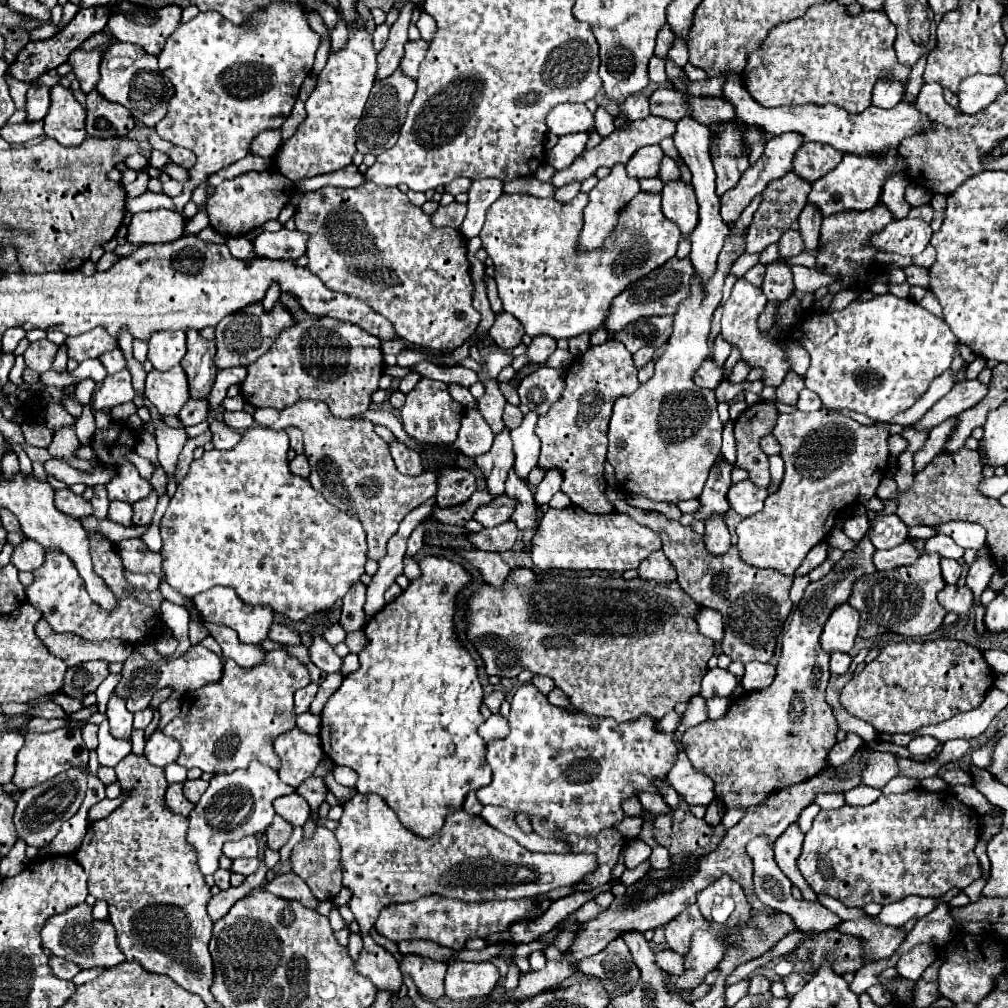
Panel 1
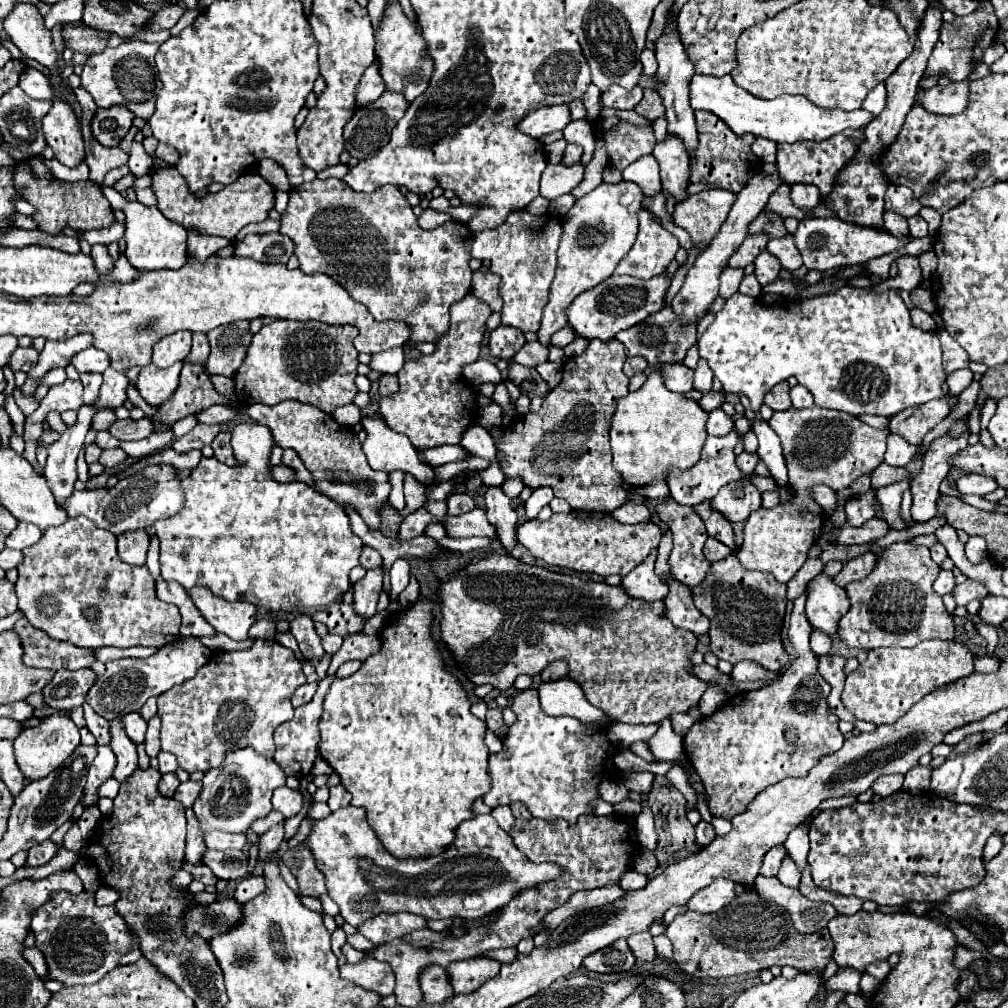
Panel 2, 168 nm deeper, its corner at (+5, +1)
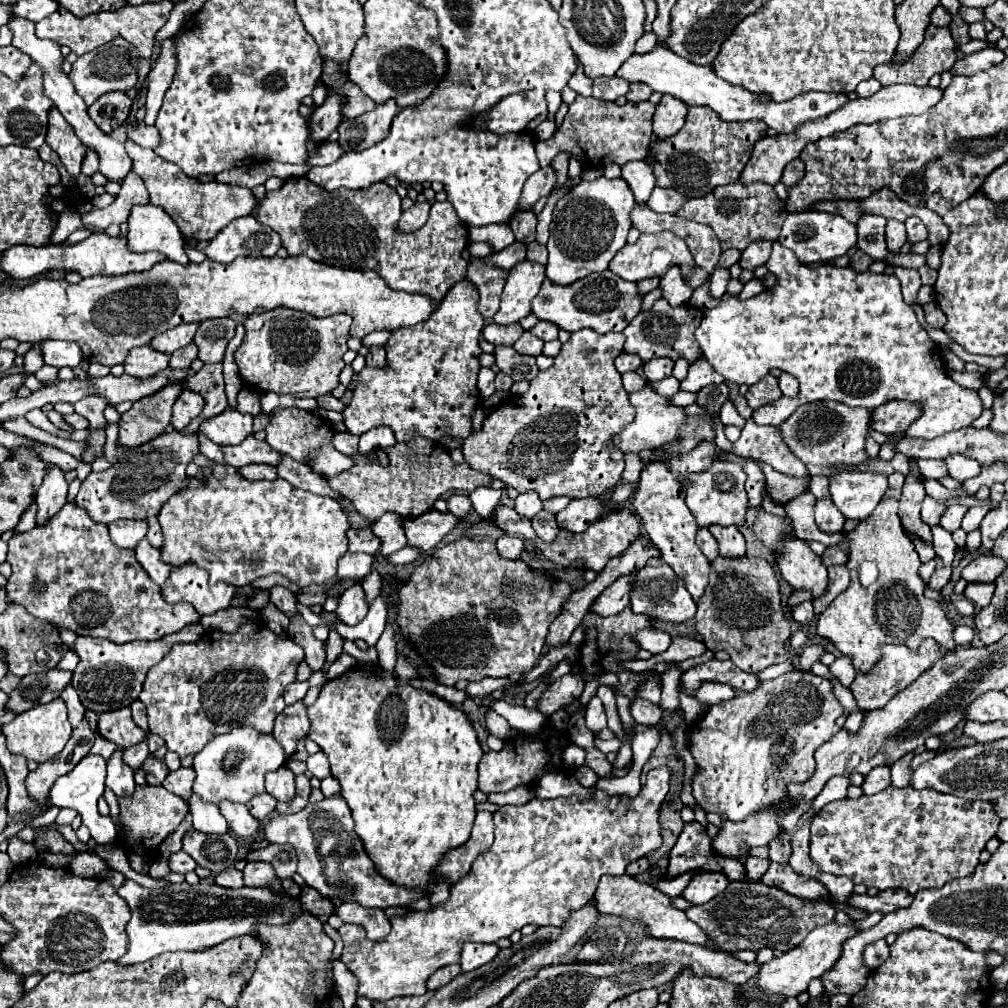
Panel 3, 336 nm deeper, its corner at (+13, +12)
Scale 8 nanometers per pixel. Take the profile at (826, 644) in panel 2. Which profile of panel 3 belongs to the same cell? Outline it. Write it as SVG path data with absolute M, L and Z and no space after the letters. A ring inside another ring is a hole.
M805 600L805 602L801 602L793 612L793 620L801 626L801 628L805 628L805 626L809 626L811 624L811 620L813 620L813 616L815 616L815 612L813 612L813 604L811 604L811 600Z

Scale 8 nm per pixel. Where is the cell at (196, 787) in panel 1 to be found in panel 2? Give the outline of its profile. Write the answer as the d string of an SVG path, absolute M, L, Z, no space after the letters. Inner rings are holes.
M185 781L185 783L181 783L181 785L177 787L175 799L177 799L179 803L183 803L185 807L191 807L199 793L201 793L201 781Z

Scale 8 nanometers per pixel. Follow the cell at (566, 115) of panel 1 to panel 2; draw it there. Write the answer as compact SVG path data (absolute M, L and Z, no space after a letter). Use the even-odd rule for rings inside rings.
M553 105L553 107L541 107L537 111L529 111L521 123L517 123L517 129L533 139L539 139L541 135L563 131L571 123L569 107L567 105Z

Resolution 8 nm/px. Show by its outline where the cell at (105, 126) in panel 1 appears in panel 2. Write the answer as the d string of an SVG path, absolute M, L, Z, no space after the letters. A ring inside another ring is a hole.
M109 107L109 109L99 109L91 121L91 129L95 139L105 145L113 147L119 145L119 141L127 135L133 123L133 113L127 107Z

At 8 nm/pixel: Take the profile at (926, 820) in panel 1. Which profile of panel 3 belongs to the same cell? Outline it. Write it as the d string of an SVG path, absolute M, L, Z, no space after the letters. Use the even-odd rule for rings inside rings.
M887 786L873 796L861 796L857 800L841 798L819 810L811 820L811 860L821 872L847 876L855 884L875 886L879 890L903 888L915 894L923 888L941 888L945 882L967 878L979 864L979 854L987 840L995 836L1001 818L993 810L993 802L963 800L957 796L941 794L935 790L915 790Z

